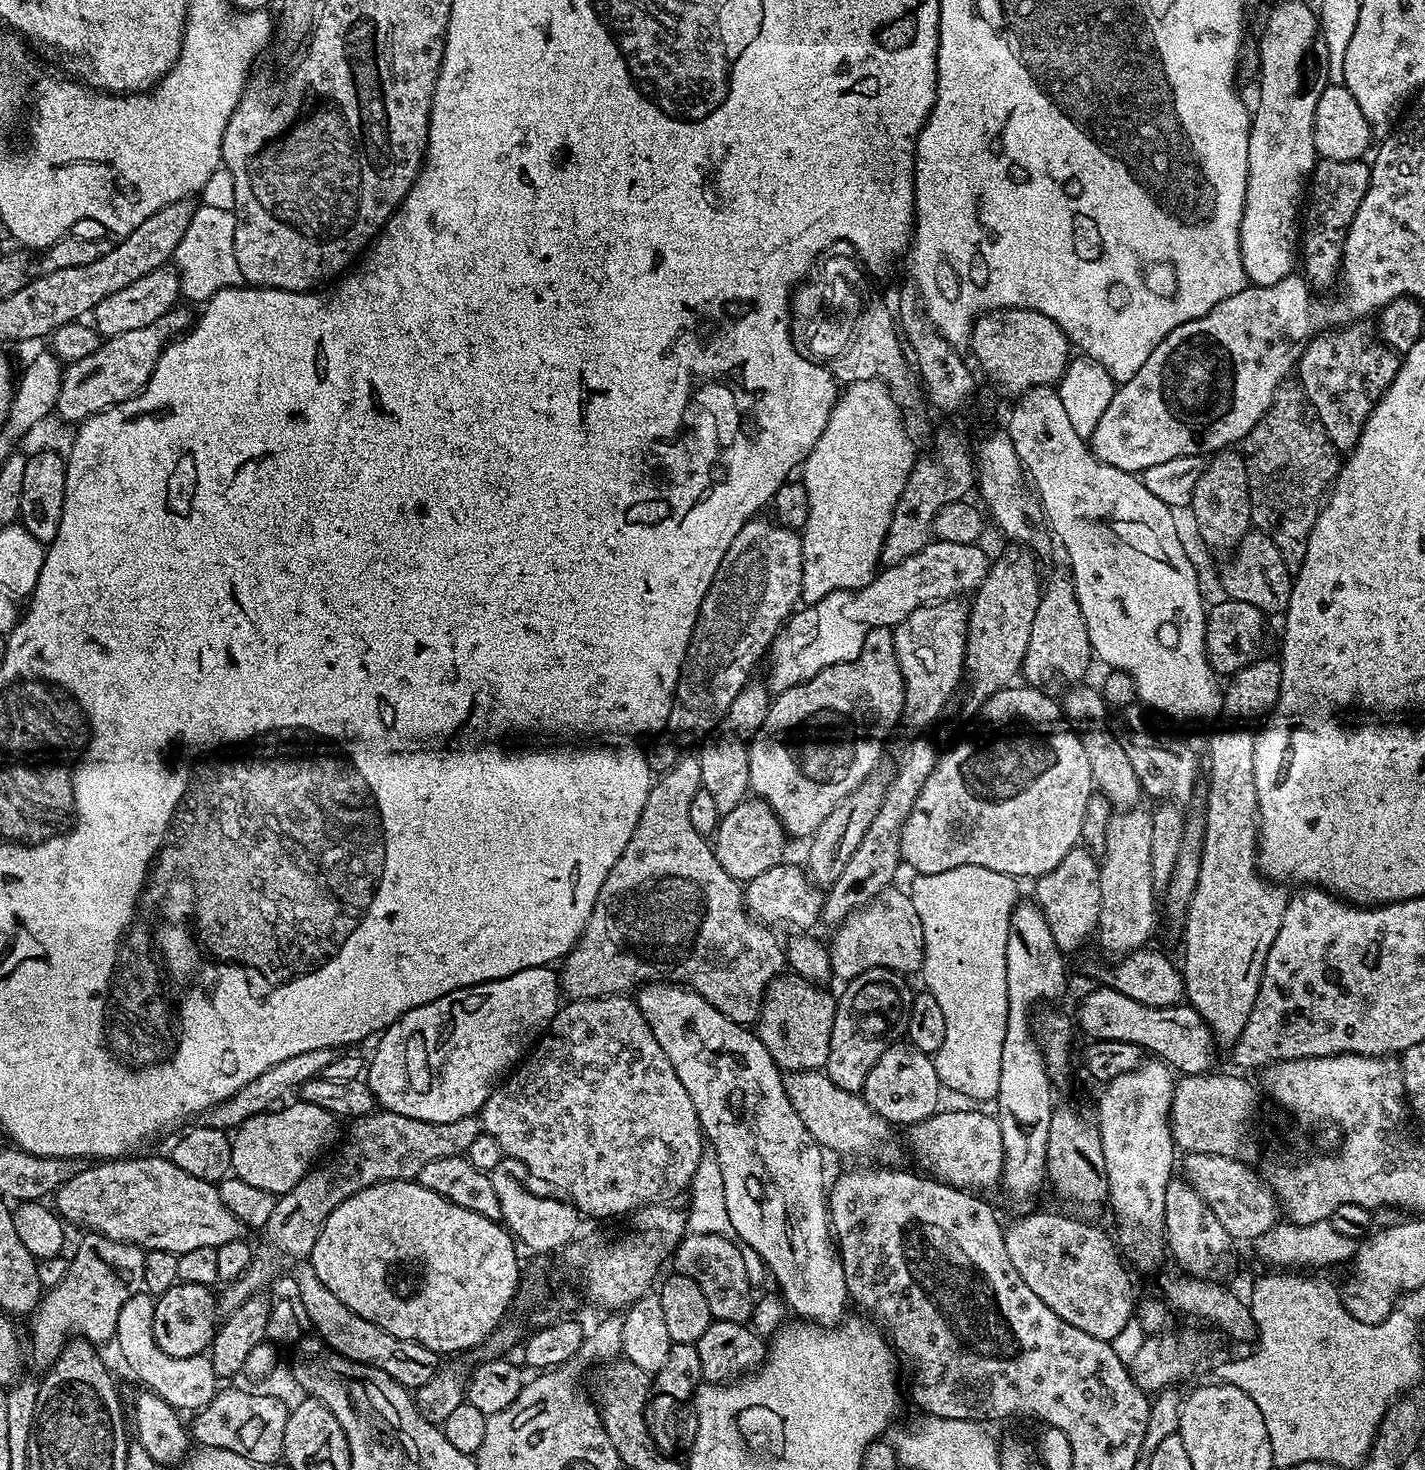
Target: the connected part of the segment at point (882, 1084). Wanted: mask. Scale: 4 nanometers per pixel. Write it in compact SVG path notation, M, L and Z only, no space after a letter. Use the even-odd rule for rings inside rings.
M909 1042L891 1044L882 1054L882 1058L878 1058L878 1062L874 1062L870 1074L866 1074L866 1082L862 1089L865 1102L875 1112L882 1114L882 1118L886 1118L888 1123L893 1126L901 1126L900 1124L911 1126L936 1115L941 1107L940 1092L942 1093L942 1085L936 1073L935 1059L922 1050L916 1049Z

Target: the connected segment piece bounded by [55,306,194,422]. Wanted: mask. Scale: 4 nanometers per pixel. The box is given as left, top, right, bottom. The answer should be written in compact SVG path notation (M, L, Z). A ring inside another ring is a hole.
M177 306L158 318L158 322L150 322L150 326L141 326L139 330L126 330L117 336L107 337L94 354L86 354L86 358L65 367L55 415L64 420L83 422L134 398L147 386L165 346L173 338L186 333L193 323L194 316L183 306Z

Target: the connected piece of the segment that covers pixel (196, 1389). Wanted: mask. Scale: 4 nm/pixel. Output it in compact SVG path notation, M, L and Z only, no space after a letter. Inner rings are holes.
M142 1290L131 1297L118 1314L115 1343L118 1342L120 1354L129 1370L144 1383L141 1385L158 1393L164 1401L179 1411L197 1412L213 1400L220 1386L219 1377L214 1374L211 1357L201 1354L190 1359L176 1359L166 1354L158 1347L154 1336L155 1310L155 1299L151 1293Z

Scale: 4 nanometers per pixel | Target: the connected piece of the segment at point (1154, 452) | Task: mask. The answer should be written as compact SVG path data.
M1293 274L1282 278L1282 282L1274 282L1274 286L1262 286L1261 284L1249 286L1238 290L1238 294L1230 294L1214 306L1204 315L1204 320L1196 320L1196 324L1188 324L1188 328L1180 328L1180 332L1171 332L1158 344L1160 352L1152 356L1152 360L1146 360L1142 370L1130 378L1130 382L1117 387L1114 398L1110 398L1110 406L1106 406L1106 414L1094 426L1090 437L1090 447L1099 460L1105 460L1110 466L1118 466L1118 470L1126 470L1133 474L1143 474L1150 470L1150 466L1158 466L1162 462L1170 462L1170 458L1182 458L1183 456L1207 457L1209 454L1223 452L1239 445L1254 430L1254 426L1266 414L1266 410L1272 405L1274 394L1293 375L1294 369L1299 365L1302 354L1306 350L1309 340L1314 335L1312 329L1312 315L1316 308L1312 305L1312 292L1309 281L1303 275Z

